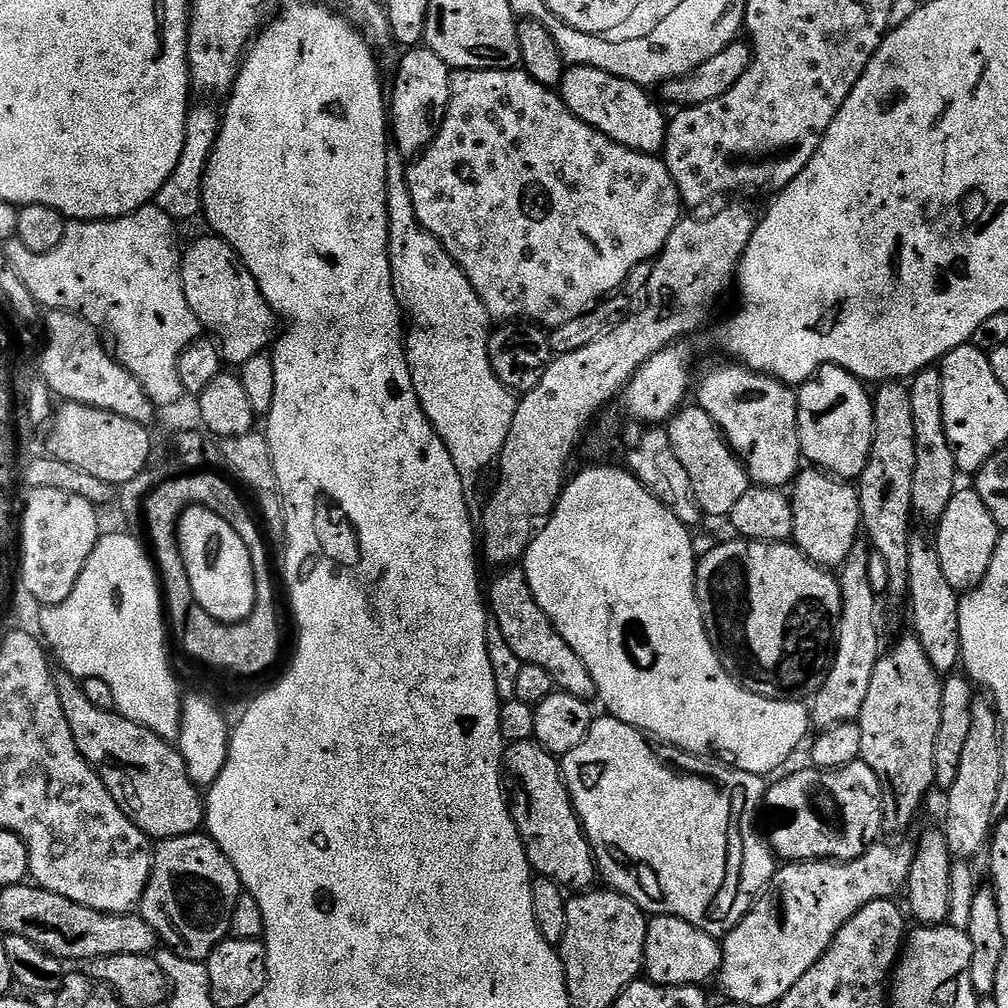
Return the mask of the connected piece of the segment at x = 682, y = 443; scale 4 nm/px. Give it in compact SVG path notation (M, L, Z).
M698 406L688 407L681 407L680 411L667 421L666 431L670 446L674 446L674 454L678 454L678 462L682 462L682 467L690 478L690 486L694 486L694 498L701 513L705 517L731 517L734 505L750 487L748 471L744 469L736 453L729 448L720 427L712 421L710 414L706 414L706 410Z

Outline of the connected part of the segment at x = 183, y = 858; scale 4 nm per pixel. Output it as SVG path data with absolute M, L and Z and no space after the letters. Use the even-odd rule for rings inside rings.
M207 834L179 836L169 840L161 840L155 845L152 854L150 882L140 899L138 914L160 936L161 941L171 951L187 960L207 961L209 954L229 939L234 918L234 906L238 906L238 898L242 894L242 885L238 870L226 858L226 854Z

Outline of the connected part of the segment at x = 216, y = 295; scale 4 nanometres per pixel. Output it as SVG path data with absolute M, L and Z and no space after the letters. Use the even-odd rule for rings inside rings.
M207 234L201 240L193 242L183 253L180 261L180 277L186 290L186 302L190 302L190 310L194 310L196 319L205 329L208 328L213 337L222 345L222 356L233 366L250 362L260 352L268 352L277 339L276 324L278 317L273 312L258 282L250 274L248 267L240 261L240 255L230 245L215 234Z

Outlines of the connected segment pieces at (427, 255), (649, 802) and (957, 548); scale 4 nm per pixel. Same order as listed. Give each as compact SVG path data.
M395 150L388 154L388 177L386 178L386 206L388 207L388 257L392 271L394 294L400 303L400 311L406 317L406 351L410 378L418 394L418 402L426 418L434 426L438 438L450 450L454 466L465 486L472 483L500 459L502 446L506 446L506 434L510 434L510 422L514 422L517 397L496 377L490 366L488 343L494 331L494 321L488 315L482 298L470 286L470 278L450 258L440 245L440 240L430 234L418 222L414 214L414 198L410 198L406 158Z
M607 714L601 715L602 718L593 719L592 725L590 726L590 734L588 737L582 742L582 746L574 746L574 750L570 750L570 754L566 754L562 758L562 771L564 774L564 784L568 788L568 793L570 794L570 798L572 799L572 805L574 806L574 810L578 814L578 818L580 819L580 824L584 827L584 832L588 835L588 841L590 842L590 846L592 847L592 855L596 857L596 866L601 877L604 876L609 880L611 887L622 893L623 896L629 896L631 900L633 900L638 907L644 913L651 914L652 916L673 916L674 918L682 918L686 922L690 922L690 926L698 926L698 930L702 930L706 934L710 934L711 936L715 936L717 938L723 938L727 936L730 930L734 930L734 926L738 926L738 922L742 922L742 918L746 918L746 914L753 906L756 905L756 900L758 897L764 893L765 888L768 887L768 884L772 880L773 876L776 875L776 869L778 867L777 857L774 855L771 847L766 843L765 837L764 840L760 836L752 836L752 831L756 828L756 811L759 810L760 804L765 803L766 800L766 780L765 777L755 776L754 774L750 774L749 772L742 772L738 768L734 768L731 766L721 766L716 762L708 762L712 764L703 764L703 759L697 758L695 755L688 754L683 758L684 761L675 760L672 756L664 756L660 760L660 756L655 752L654 749L651 748L648 743L650 743L649 737L645 735L645 733L638 731L634 726L630 726L626 722L622 722L621 720L617 720L615 716L610 716Z
M961 487L950 498L946 514L942 514L934 532L934 547L938 562L942 562L942 574L946 574L946 582L950 582L950 586L954 586L958 593L971 592L978 582L982 582L986 570L990 570L990 558L994 558L994 546L998 546L1001 530L994 518L990 518L990 510L986 510L975 490Z

